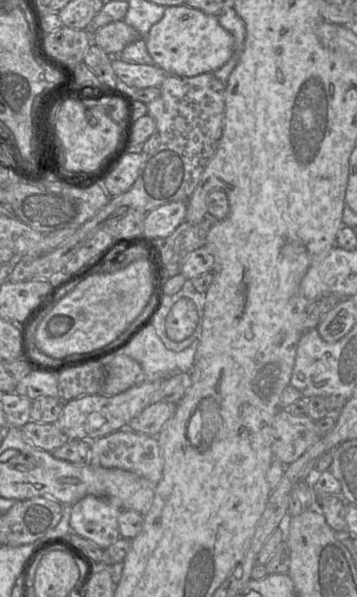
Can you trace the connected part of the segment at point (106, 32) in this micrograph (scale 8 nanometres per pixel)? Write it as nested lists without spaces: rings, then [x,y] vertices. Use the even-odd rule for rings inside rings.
[[[124,20],[110,22],[92,34],[92,43],[112,57],[139,38],[138,31]]]

